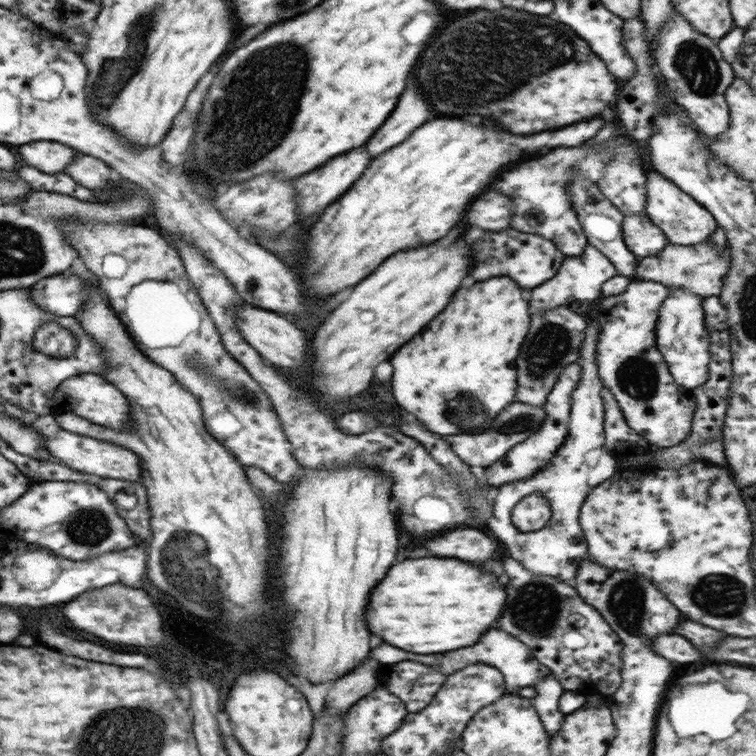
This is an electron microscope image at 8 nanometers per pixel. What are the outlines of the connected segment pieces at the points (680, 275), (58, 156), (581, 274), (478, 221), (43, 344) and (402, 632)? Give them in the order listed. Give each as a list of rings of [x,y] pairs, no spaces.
[[[708,241],[700,242],[694,246],[678,246],[678,245],[667,245],[658,255],[648,256],[640,258],[634,274],[630,276],[631,280],[642,279],[645,281],[652,281],[657,283],[662,283],[666,285],[669,289],[682,288],[684,291],[690,291],[702,298],[709,296],[718,296],[722,292],[722,286],[724,286],[724,278],[730,270],[730,257],[731,252],[728,248],[728,243],[726,248],[723,250],[717,250],[713,244]]]
[[[37,141],[12,148],[12,150],[24,159],[26,165],[34,166],[34,168],[48,174],[63,172],[64,168],[81,154],[66,144],[50,141]]]
[[[586,246],[584,252],[580,256],[574,258],[565,258],[558,273],[550,282],[544,282],[542,286],[530,290],[530,308],[534,310],[544,311],[554,309],[554,307],[568,305],[572,311],[581,315],[591,314],[592,307],[603,298],[601,288],[602,284],[610,277],[618,275],[616,267],[606,255],[600,250],[596,250],[594,246]]]
[[[488,192],[470,206],[466,218],[470,224],[480,226],[484,230],[504,230],[510,228],[514,214],[516,210],[508,196],[500,192]]]
[[[54,319],[44,321],[34,333],[34,350],[50,358],[70,358],[76,346],[78,346],[76,335]]]
[[[414,558],[392,566],[390,574],[386,574],[380,586],[376,586],[366,620],[370,632],[382,636],[392,646],[416,654],[440,654],[476,644],[480,636],[502,616],[506,596],[506,588],[500,584],[500,580],[490,572],[482,574],[482,568],[476,570],[474,564],[456,558]]]

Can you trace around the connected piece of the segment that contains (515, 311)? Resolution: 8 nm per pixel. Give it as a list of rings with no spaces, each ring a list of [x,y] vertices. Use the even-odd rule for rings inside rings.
[[[508,276],[460,288],[420,336],[394,352],[392,392],[398,404],[436,434],[488,430],[488,424],[516,400],[516,358],[530,328],[528,310],[520,286]]]

